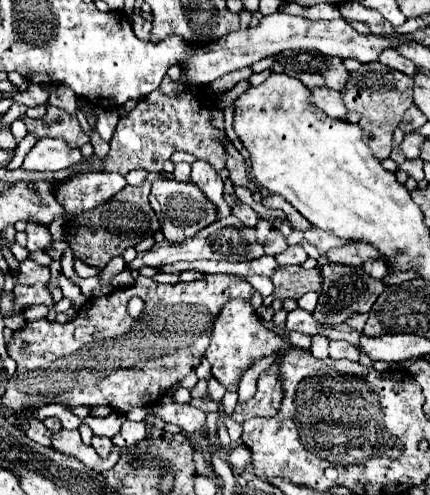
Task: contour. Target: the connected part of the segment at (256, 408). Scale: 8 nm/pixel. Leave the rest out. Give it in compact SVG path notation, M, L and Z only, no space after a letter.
M273 362L269 366L269 370L259 374L257 392L247 402L239 402L235 406L231 418L237 424L243 424L245 420L251 420L257 416L271 418L279 412L281 400L283 400L283 388L281 388L281 380L279 380L279 364Z

